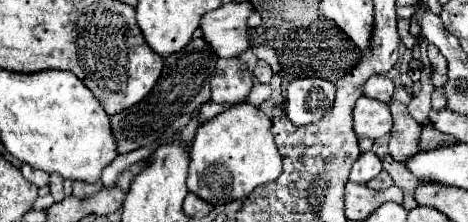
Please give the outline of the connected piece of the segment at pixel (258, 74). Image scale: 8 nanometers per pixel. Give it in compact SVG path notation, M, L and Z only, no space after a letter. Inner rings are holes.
M258 61L256 63L256 69L254 69L254 77L260 81L260 83L270 83L270 77L272 77L272 69L266 61Z

